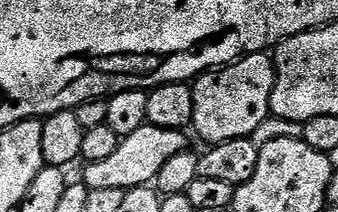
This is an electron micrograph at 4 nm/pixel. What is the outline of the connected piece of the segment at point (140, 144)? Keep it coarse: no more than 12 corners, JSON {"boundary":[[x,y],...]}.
{"boundary":[[143,124],[85,167],[90,189],[152,184],[189,147],[181,130]]}

